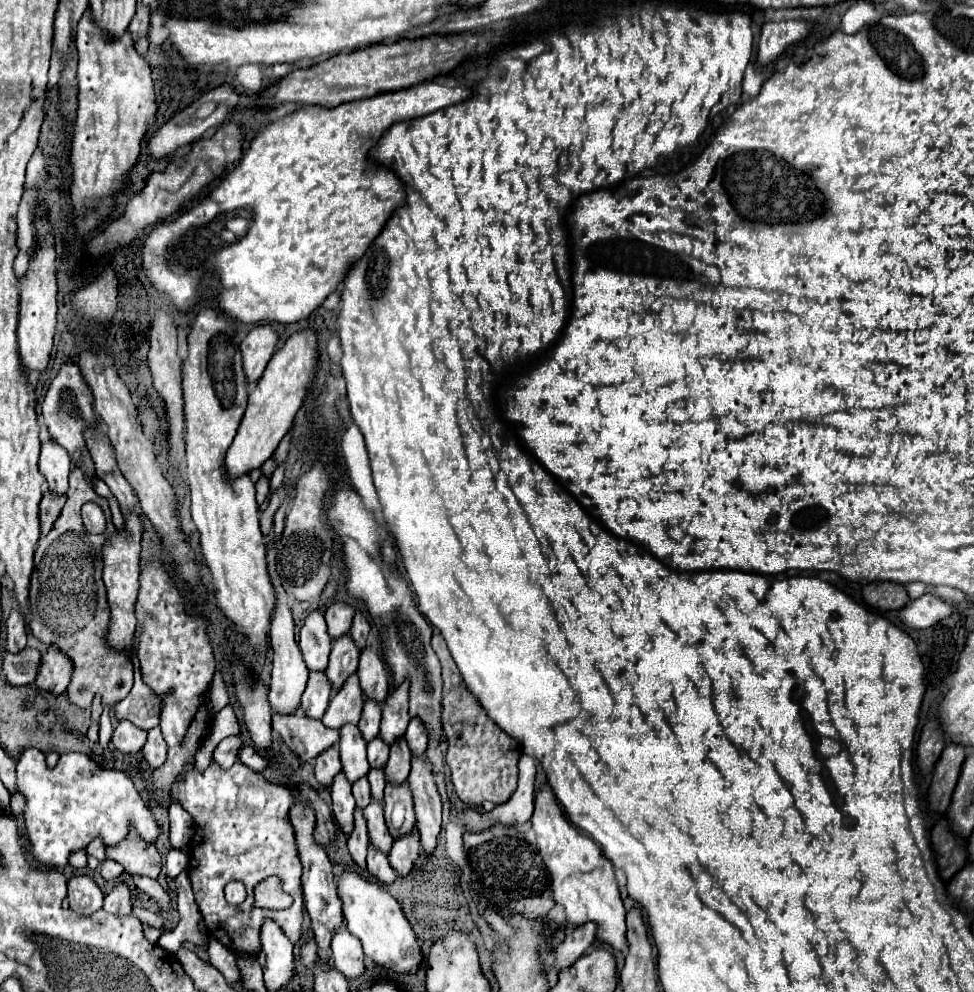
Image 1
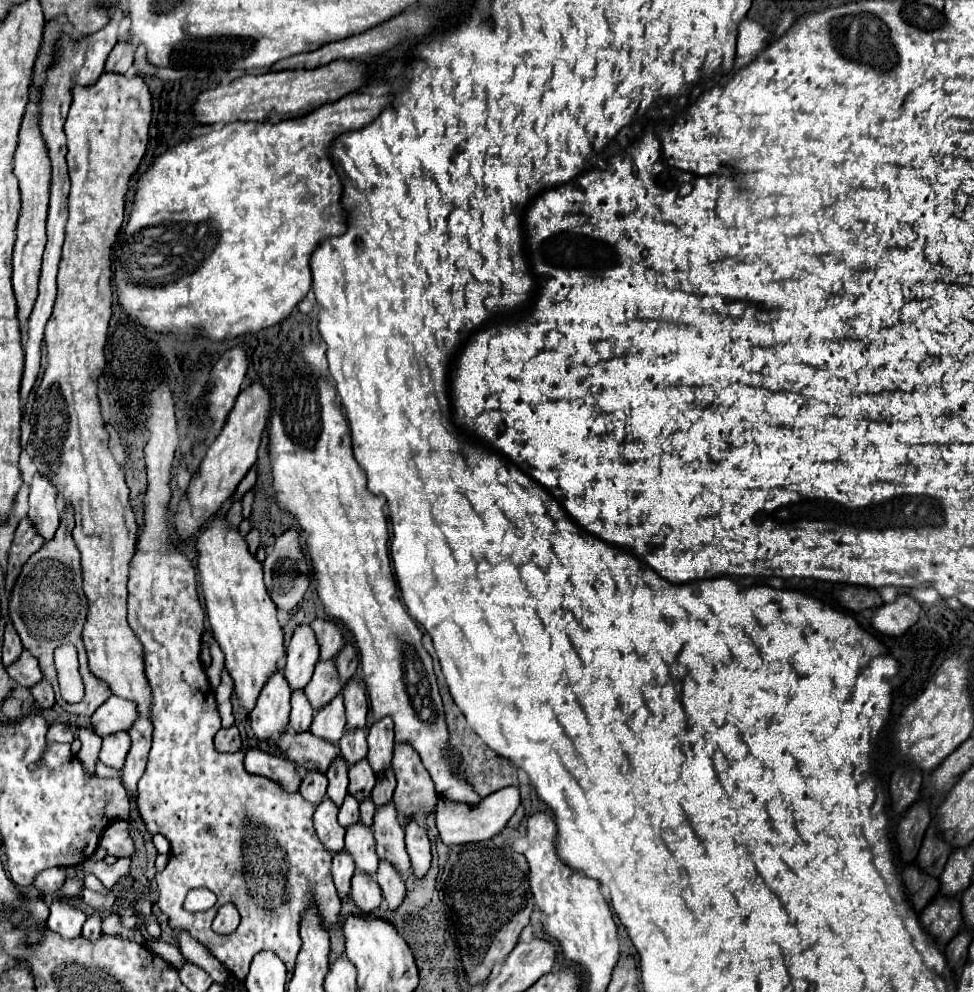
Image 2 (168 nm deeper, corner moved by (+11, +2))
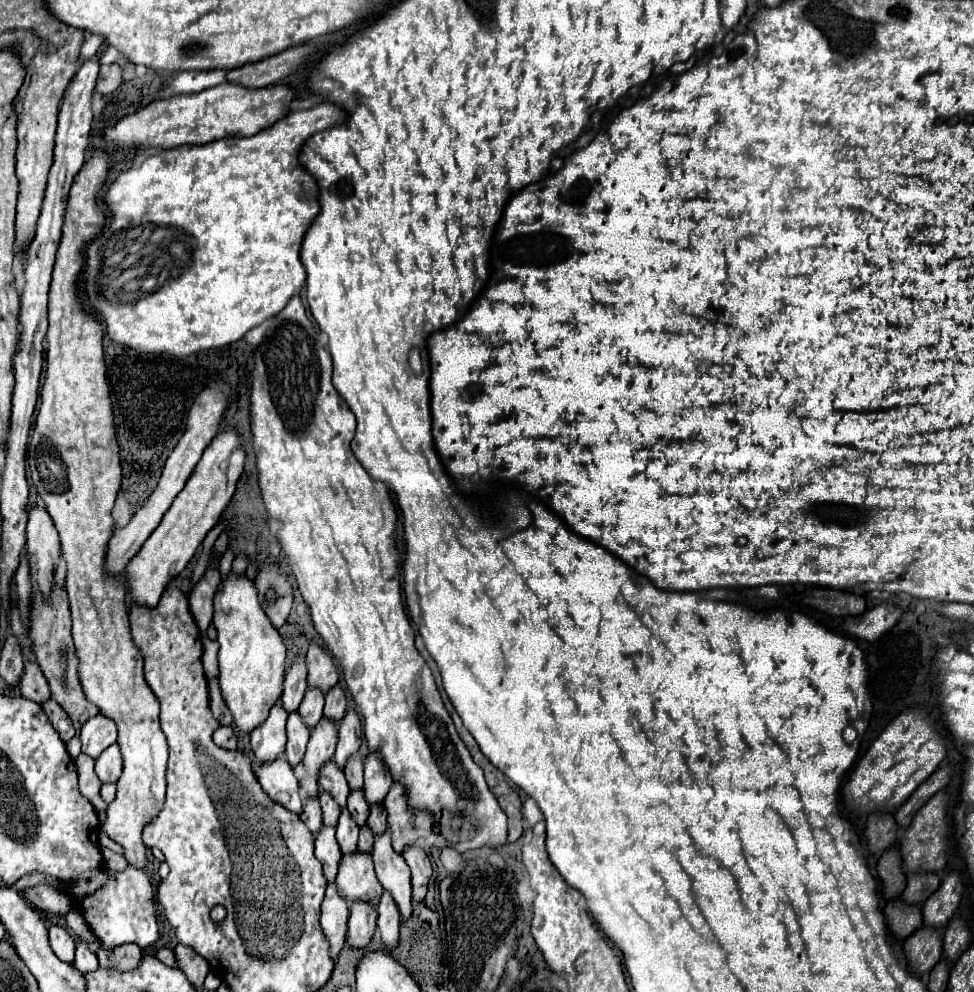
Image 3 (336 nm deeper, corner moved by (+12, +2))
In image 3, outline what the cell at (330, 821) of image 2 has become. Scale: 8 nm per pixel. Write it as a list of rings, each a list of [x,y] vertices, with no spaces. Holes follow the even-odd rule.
[[[322,827],[316,835],[316,857],[322,863],[328,883],[334,883],[336,873],[338,873],[338,859],[342,859],[334,833],[336,831],[332,827]]]

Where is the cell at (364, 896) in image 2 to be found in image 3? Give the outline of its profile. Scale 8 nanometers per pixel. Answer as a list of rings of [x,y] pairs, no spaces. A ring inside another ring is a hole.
[[[364,901],[352,903],[346,945],[352,949],[366,949],[376,931],[376,919],[378,919],[376,909],[372,909],[368,903]]]

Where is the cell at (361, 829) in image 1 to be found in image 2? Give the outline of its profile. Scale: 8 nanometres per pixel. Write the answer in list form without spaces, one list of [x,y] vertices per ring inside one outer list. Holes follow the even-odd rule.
[[[341,851],[341,853],[335,853],[333,855],[333,883],[339,891],[339,897],[347,897],[349,895],[349,889],[351,889],[351,875],[355,871],[355,863],[351,863],[351,857],[347,855],[347,851]]]

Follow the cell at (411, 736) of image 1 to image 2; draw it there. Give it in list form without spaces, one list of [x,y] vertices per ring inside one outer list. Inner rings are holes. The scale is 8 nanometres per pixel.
[[[395,743],[393,771],[397,779],[393,803],[399,813],[413,817],[421,807],[425,811],[435,807],[439,797],[435,793],[433,781],[419,759],[419,753],[411,749],[409,743]]]

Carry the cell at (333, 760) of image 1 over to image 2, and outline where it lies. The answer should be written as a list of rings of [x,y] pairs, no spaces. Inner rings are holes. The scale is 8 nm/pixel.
[[[307,771],[305,777],[301,779],[299,791],[303,793],[303,797],[307,801],[321,803],[325,799],[325,793],[327,793],[327,777],[319,771]]]

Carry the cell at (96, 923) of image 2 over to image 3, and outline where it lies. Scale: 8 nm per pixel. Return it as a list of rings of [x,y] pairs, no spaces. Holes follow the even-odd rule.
[[[78,941],[78,947],[76,947],[76,961],[74,961],[74,965],[76,965],[76,969],[78,969],[80,973],[92,973],[92,971],[98,969],[98,959],[96,959],[96,955],[90,953],[88,945],[82,943],[82,941]]]

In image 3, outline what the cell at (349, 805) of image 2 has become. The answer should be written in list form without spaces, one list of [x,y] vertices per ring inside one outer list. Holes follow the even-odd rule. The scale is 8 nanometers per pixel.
[[[344,809],[336,827],[336,841],[340,845],[342,855],[354,853],[356,851],[356,841],[358,841],[358,825],[350,817],[350,813]]]

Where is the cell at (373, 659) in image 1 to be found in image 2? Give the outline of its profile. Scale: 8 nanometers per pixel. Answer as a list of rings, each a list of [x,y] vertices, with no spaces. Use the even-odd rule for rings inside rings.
[[[351,679],[351,683],[347,683],[347,687],[343,687],[341,695],[345,697],[347,729],[365,727],[365,719],[367,719],[367,711],[369,711],[369,701],[367,701],[367,693],[361,687],[361,683],[357,679]]]

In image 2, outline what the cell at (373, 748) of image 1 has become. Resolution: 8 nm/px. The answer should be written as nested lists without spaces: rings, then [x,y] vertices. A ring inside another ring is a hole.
[[[361,759],[359,763],[349,767],[349,793],[355,795],[357,801],[369,795],[373,785],[375,785],[375,773],[367,759]]]

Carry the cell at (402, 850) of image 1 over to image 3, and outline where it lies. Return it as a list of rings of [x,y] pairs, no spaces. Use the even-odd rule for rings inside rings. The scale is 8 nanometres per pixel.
[[[388,891],[382,893],[382,899],[378,903],[378,931],[382,935],[384,949],[392,951],[398,947],[398,935],[400,935],[400,915],[394,899],[388,895]]]

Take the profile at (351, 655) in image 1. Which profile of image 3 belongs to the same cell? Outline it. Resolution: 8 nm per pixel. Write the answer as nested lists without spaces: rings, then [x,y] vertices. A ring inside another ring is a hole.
[[[316,687],[306,689],[298,713],[302,715],[302,721],[306,723],[308,729],[312,729],[322,719],[322,709],[324,709],[324,693],[318,691]]]

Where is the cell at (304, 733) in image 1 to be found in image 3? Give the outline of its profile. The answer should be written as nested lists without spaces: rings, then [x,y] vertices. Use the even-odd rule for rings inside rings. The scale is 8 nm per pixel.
[[[328,761],[322,769],[320,769],[320,789],[330,793],[332,799],[340,805],[340,809],[346,809],[346,799],[350,793],[350,787],[346,783],[344,773],[336,767],[336,763]]]

